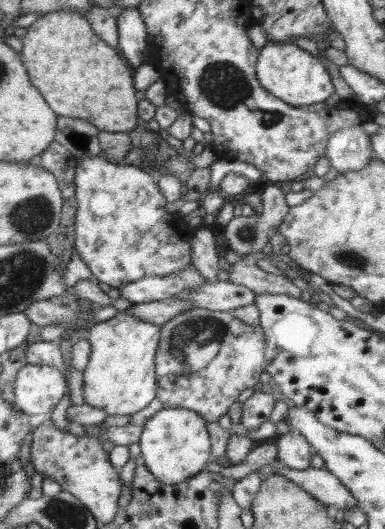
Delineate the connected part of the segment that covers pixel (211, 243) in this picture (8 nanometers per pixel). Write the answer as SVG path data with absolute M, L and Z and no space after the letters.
M202 224L197 234L191 238L191 264L196 266L198 273L206 279L206 283L216 283L218 272L220 272L219 255L216 248L213 227Z

